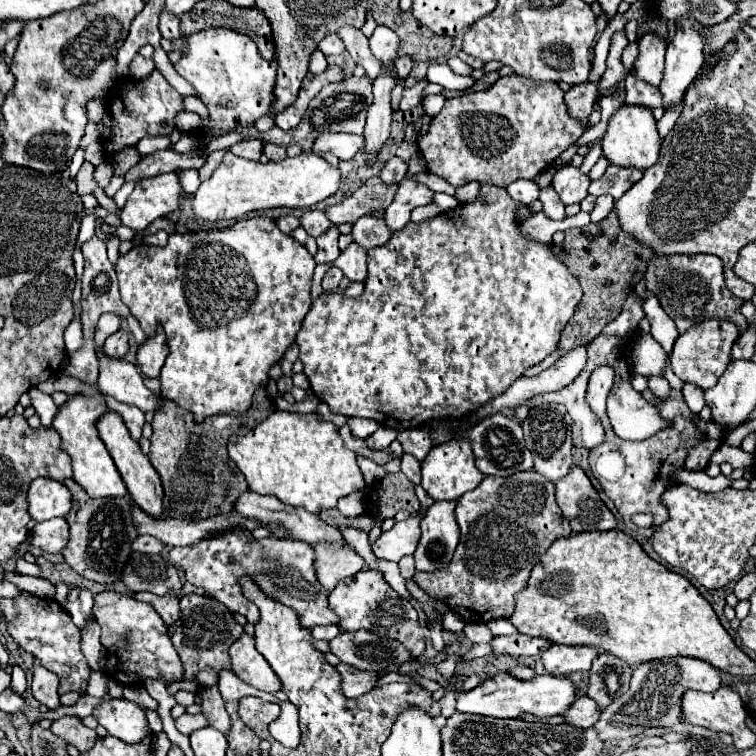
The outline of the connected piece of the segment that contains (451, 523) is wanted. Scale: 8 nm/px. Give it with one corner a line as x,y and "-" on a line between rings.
436,501
422,519
422,539
414,551
418,571
440,571
454,555
460,539
458,523
454,517
456,501

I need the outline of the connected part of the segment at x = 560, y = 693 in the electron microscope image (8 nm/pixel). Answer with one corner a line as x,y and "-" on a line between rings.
498,673
496,677
482,681
478,687
470,691
462,691
456,699
456,711
488,715
488,717
502,717
502,719
512,719
512,717
530,713
530,715
544,719
544,717
562,715
564,711
570,709
570,705
576,699
578,699
578,687
568,677
538,675
530,681
520,681
508,673

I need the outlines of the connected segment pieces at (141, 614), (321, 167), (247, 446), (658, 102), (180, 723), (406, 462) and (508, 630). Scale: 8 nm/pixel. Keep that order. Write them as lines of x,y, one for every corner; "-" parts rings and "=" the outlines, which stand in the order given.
102,591
94,597
94,617
102,629
100,643
108,651
106,673
116,681
130,685
142,683
146,677
160,681
178,681
182,675
182,663
174,645
168,637
166,625
156,615
156,609
150,603
140,603
130,595
116,591
=
304,151
298,157
286,157
284,161
246,161
232,153
226,153
224,163
206,179
192,195
192,211
206,221
242,219
250,211
270,207
310,207
338,191
340,171
326,163
320,155
=
276,411
266,421
262,421
256,429
252,429
248,435
242,437
232,435
228,441
228,455
244,473
250,491
256,491
260,495
276,495
284,503
300,505
312,513
320,513
322,509
336,507
340,497
360,491
366,485
356,465
356,453
344,445
342,437
338,435
338,427
328,421
322,421
314,413
302,415
302,413
=
632,73
628,75
628,79
624,83
626,83
624,105
642,105
642,107
648,107
648,109
662,107
662,95
660,95
658,87
640,81
=
184,713
184,715
180,715
180,717
176,719
176,729
178,729
180,733
184,733
184,735
190,735
192,731
202,729
202,727
206,727
206,725
208,725
208,721
204,719
202,713
200,713
200,715
=
402,457
402,473
412,481
420,483
420,463
416,457
=
492,619
490,623
486,623
486,627
494,635
512,635
512,633
516,633
516,627
508,619

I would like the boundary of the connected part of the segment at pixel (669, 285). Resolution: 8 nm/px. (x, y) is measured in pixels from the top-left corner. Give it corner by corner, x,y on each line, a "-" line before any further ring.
654,255
648,261
644,277
648,291
658,295
664,311
674,319
680,335
694,327
696,323
700,323
700,319
708,317
718,321
730,321
738,327
740,333
746,331
748,323
740,313
744,301
728,291
722,275
722,261
716,255
676,255
676,257

